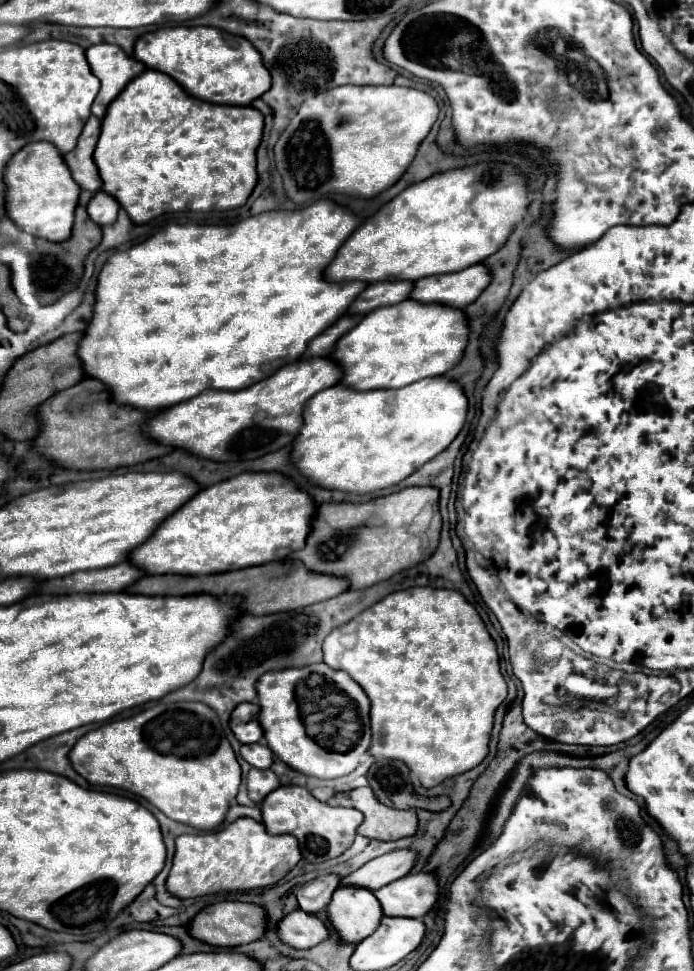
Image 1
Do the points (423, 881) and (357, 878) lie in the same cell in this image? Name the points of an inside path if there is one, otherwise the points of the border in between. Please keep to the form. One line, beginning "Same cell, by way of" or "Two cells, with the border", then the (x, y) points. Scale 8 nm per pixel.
Two cells, with the border (374, 891), (381, 889), (388, 883), (392, 883), (392, 881), (406, 877), (410, 873)

